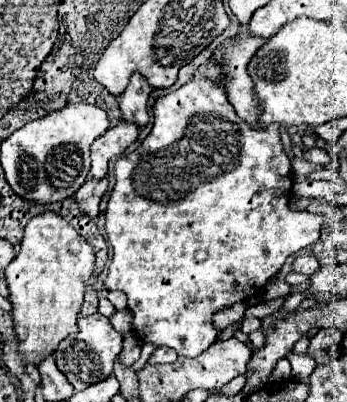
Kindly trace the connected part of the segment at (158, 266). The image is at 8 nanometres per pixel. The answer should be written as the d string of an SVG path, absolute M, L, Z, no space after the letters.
M196 75L190 79L186 85L180 89L172 91L166 97L160 97L152 109L154 113L154 125L150 135L142 141L142 145L130 153L128 157L120 157L114 163L114 173L116 173L116 185L110 195L108 207L106 207L106 235L112 243L112 263L108 267L108 277L104 281L106 289L120 289L128 295L128 311L132 311L132 329L138 335L140 341L152 343L156 347L166 345L174 349L178 355L184 357L198 357L202 351L206 351L218 337L218 329L212 323L212 317L218 311L230 309L236 301L246 301L252 297L262 295L262 289L274 275L280 271L284 261L308 247L310 243L318 241L320 237L320 227L324 223L324 215L312 215L308 211L292 211L290 209L290 195L292 195L292 179L290 179L290 159L282 149L280 141L280 131L284 131L280 125L272 123L270 131L254 131L242 119L236 115L234 107L230 107L226 99L226 91L222 87L214 87L208 79L202 75Z

